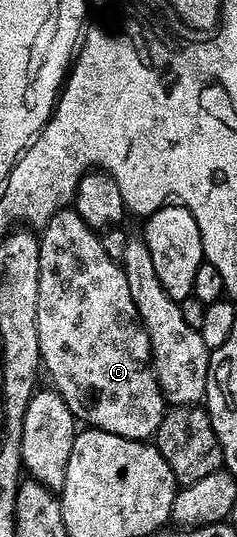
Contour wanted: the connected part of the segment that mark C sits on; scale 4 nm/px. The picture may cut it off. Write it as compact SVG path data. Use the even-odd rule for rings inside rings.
M65 208L53 216L42 227L40 239L40 271L38 272L38 344L40 345L40 361L43 369L52 377L51 385L69 405L70 412L81 423L89 427L114 432L114 436L126 436L148 440L153 437L162 424L166 413L166 403L163 394L160 393L160 385L156 379L156 370L152 366L152 349L150 348L150 336L138 316L138 308L130 296L130 284L126 284L126 276L121 263L115 262L110 256L106 256L106 248L102 248L100 234L90 229L86 220L78 214L74 208Z

